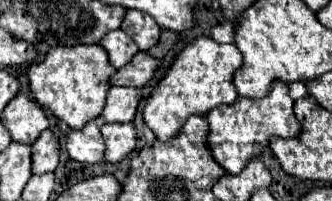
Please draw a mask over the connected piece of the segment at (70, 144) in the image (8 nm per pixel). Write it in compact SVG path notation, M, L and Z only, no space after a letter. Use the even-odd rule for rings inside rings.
M87 121L83 129L69 129L65 133L65 147L71 159L79 163L101 163L105 143L95 121Z

